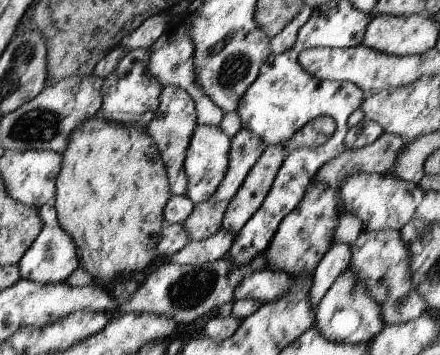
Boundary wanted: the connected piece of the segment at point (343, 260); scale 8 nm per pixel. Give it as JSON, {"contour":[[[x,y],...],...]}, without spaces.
{"contour":[[[334,242],[330,251],[322,256],[320,264],[314,270],[310,289],[310,304],[314,306],[314,311],[318,309],[318,304],[325,299],[326,292],[330,291],[330,286],[338,280],[338,276],[344,274],[346,268],[349,268],[351,255],[350,245]]]}

